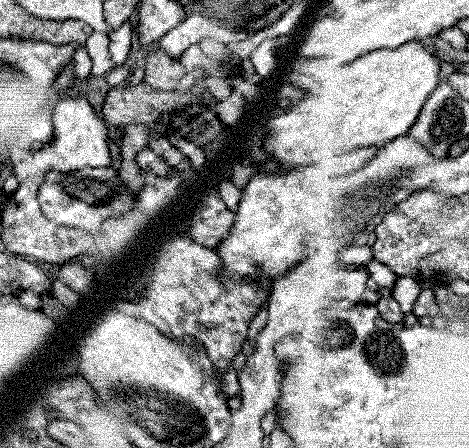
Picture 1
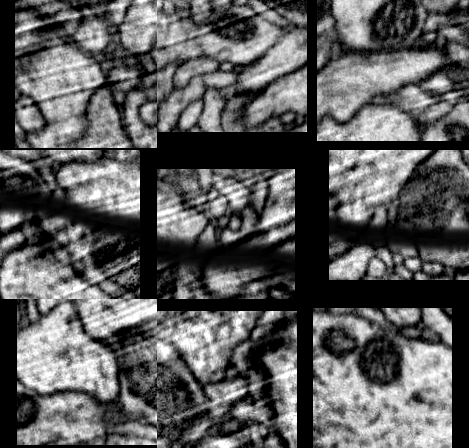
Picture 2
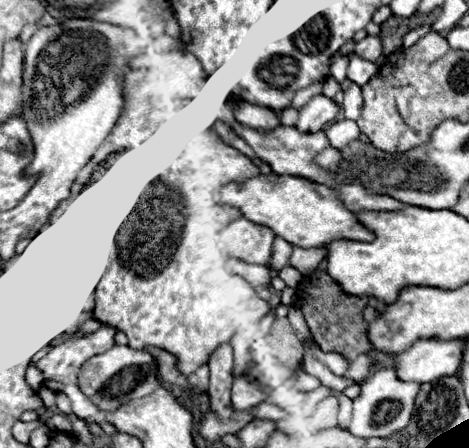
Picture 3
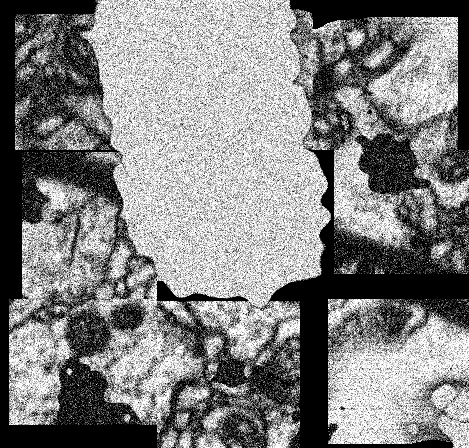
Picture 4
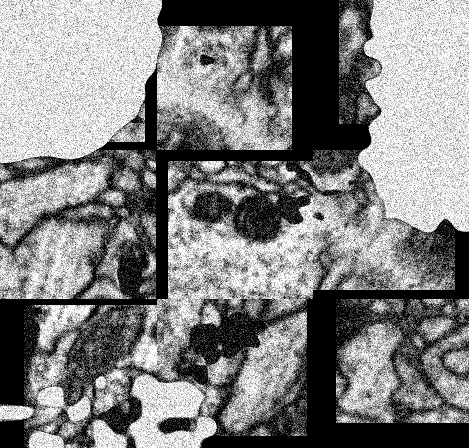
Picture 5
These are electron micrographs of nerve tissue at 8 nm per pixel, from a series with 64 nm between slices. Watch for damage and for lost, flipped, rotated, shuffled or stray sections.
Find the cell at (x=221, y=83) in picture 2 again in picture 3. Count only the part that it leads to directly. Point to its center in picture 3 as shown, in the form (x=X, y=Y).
(x=359, y=369)

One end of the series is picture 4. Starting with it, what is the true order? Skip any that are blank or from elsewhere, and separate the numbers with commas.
4, 2, 5, 3, 1

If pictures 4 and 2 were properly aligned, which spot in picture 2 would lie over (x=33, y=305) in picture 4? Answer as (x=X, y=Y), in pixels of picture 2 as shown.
(x=432, y=328)

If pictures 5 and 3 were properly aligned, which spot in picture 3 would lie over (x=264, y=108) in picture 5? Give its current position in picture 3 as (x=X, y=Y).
(x=186, y=70)

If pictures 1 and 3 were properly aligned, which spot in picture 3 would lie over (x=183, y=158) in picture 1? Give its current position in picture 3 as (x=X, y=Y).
(x=231, y=352)

